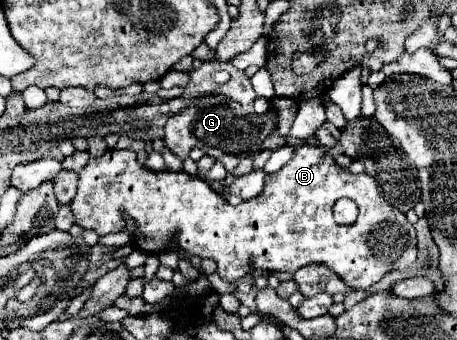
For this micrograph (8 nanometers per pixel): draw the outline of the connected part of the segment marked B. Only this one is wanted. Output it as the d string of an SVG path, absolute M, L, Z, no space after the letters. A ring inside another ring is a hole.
M313 144L293 146L293 158L279 172L265 176L263 192L251 200L243 200L237 206L225 202L225 198L221 198L205 180L197 176L169 170L153 172L137 162L137 154L133 150L107 150L103 156L91 158L79 172L79 190L71 202L71 210L79 226L93 228L101 236L123 230L123 216L131 216L137 226L135 244L147 254L165 250L169 238L177 236L179 230L179 248L185 248L199 258L215 260L217 274L227 282L243 278L251 266L259 270L279 270L293 274L301 266L323 264L333 270L349 288L369 290L389 272L407 270L417 260L417 236L413 224L409 224L405 214L379 194L375 178L367 172L353 174L349 168L339 166L323 146ZM339 198L351 198L357 204L359 216L355 224L341 226L333 220L333 204Z

